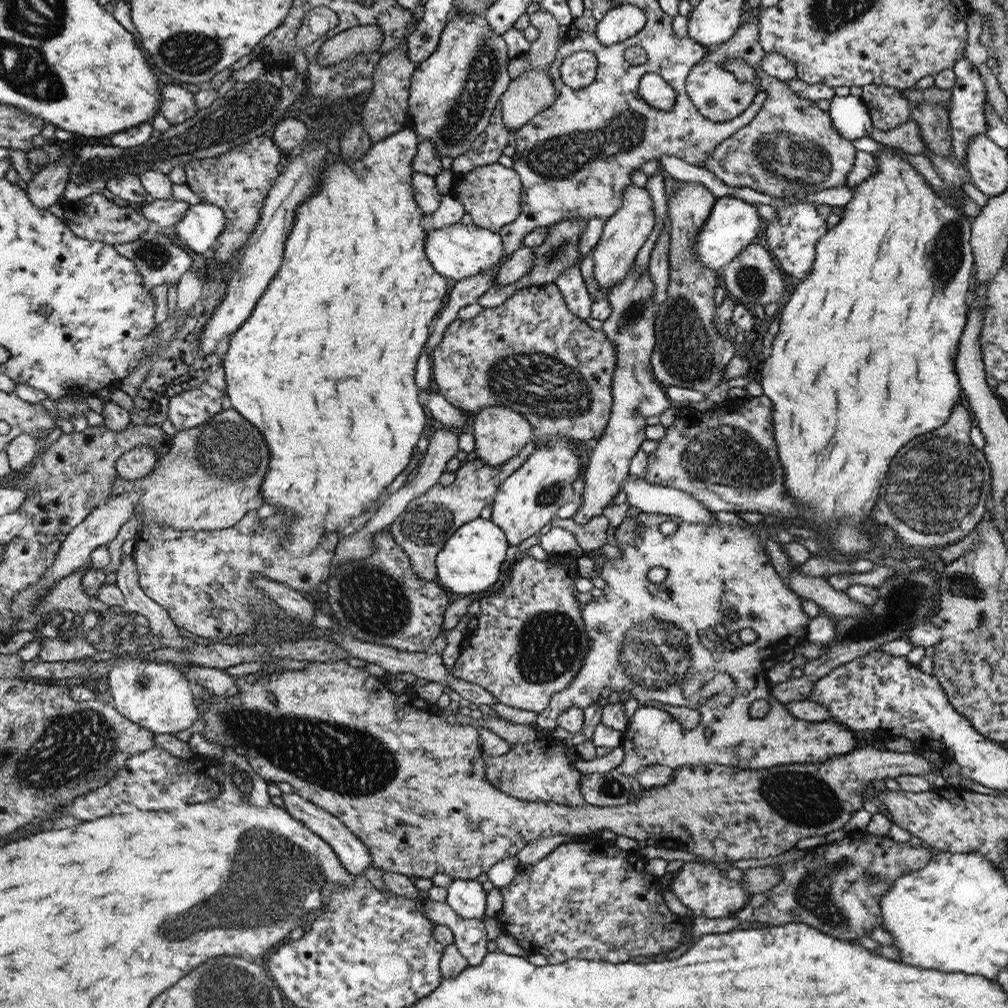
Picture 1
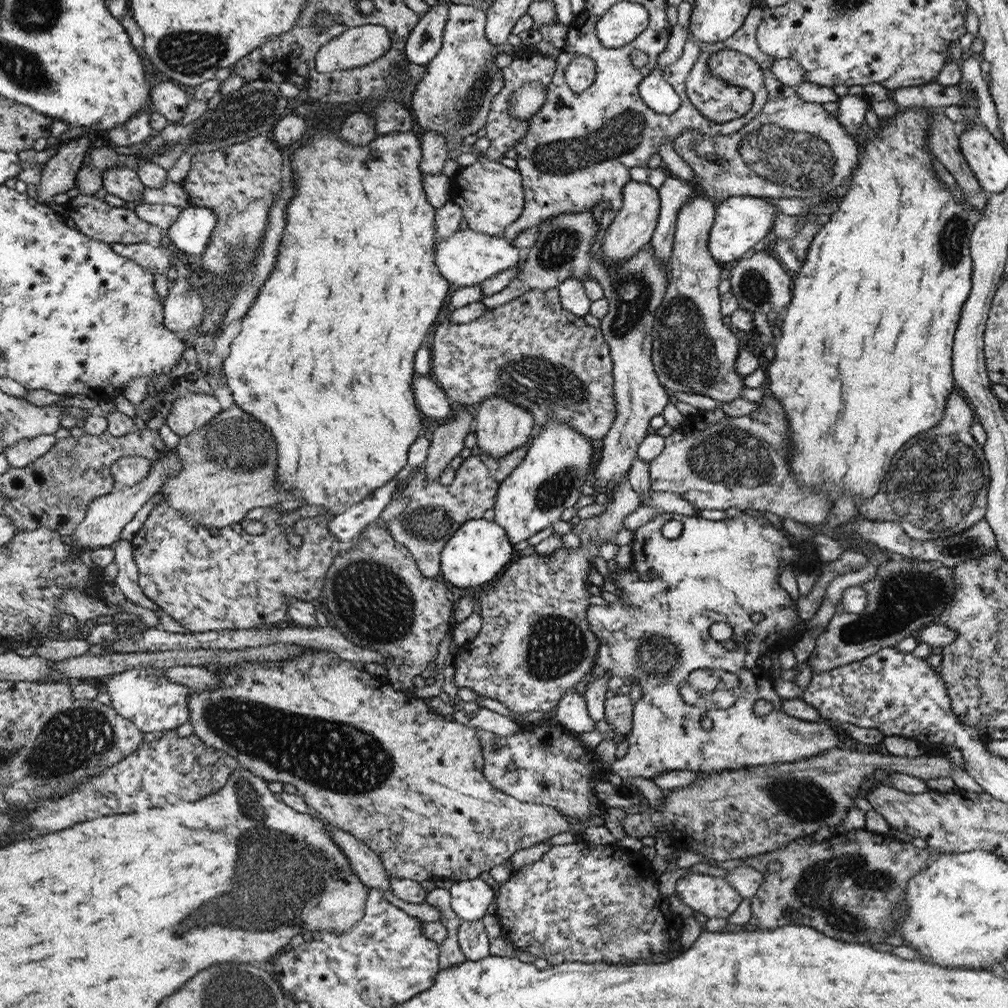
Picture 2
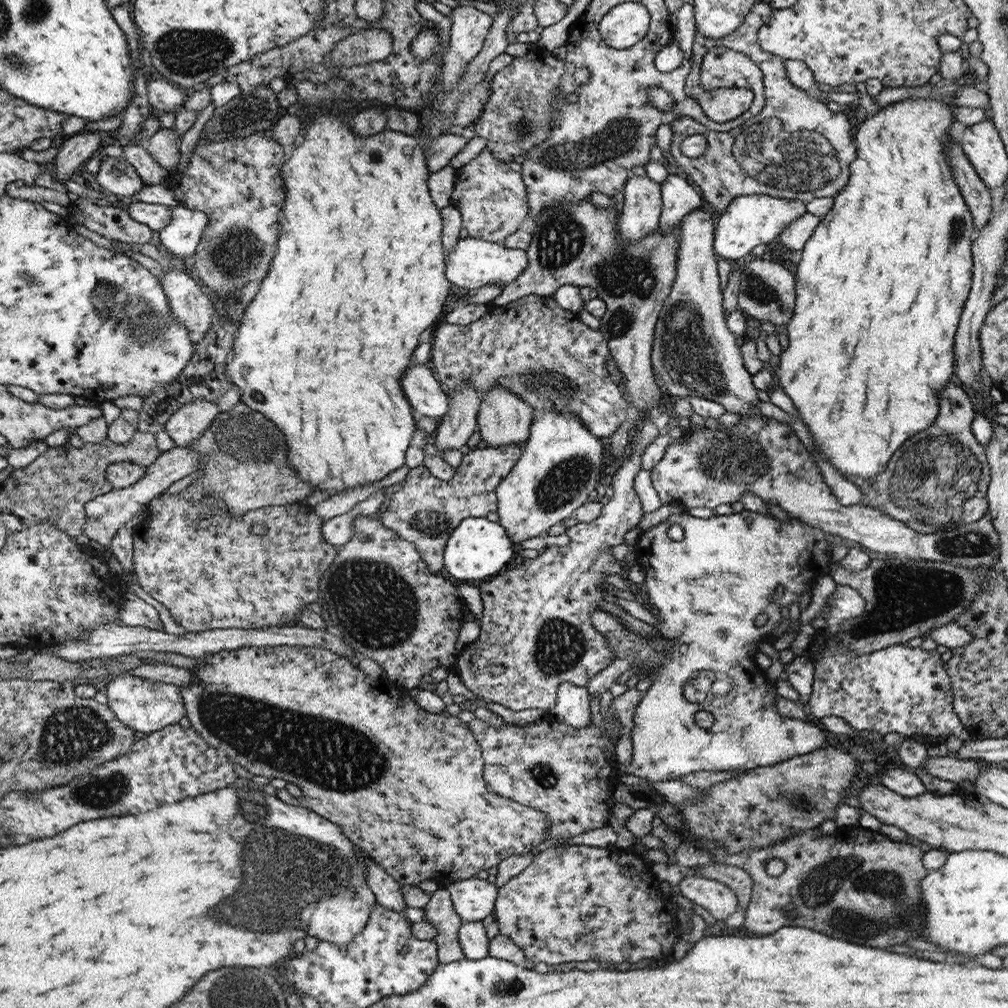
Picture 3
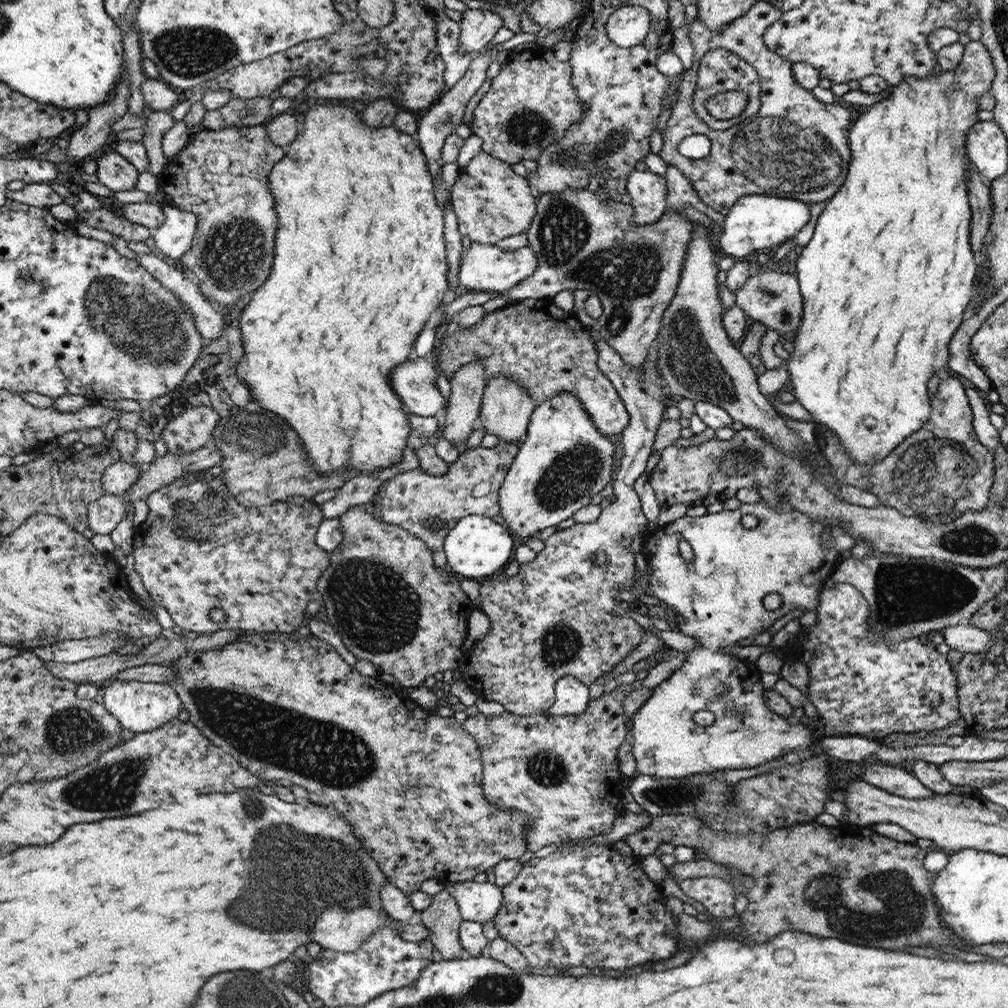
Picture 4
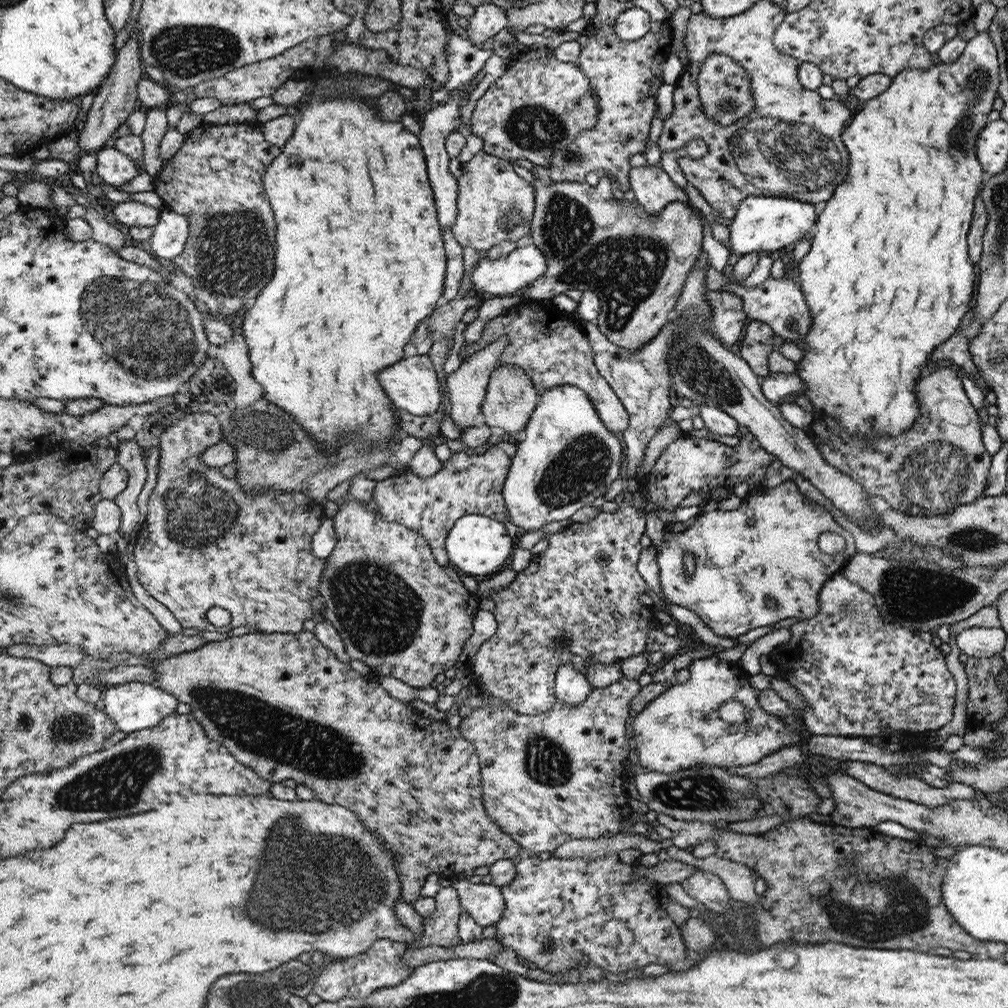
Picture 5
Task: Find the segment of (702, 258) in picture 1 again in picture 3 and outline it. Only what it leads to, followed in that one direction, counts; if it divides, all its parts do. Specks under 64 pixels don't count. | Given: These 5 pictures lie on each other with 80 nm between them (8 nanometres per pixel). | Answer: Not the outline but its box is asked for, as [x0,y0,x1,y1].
[714,195,806,264]

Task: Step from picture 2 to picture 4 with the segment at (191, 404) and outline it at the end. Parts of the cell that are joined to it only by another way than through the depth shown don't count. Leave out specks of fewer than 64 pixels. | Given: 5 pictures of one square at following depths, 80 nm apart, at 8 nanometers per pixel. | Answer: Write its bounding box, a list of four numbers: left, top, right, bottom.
[161,406,219,454]

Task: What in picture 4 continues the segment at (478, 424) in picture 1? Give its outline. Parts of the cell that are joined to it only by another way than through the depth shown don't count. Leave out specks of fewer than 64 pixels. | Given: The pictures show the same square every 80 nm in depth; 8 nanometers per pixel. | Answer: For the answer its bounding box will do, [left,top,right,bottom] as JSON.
[479,375,534,442]

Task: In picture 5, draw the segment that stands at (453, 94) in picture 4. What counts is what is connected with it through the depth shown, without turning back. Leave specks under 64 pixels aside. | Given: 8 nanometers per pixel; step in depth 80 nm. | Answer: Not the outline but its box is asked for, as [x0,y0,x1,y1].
[419,89,470,229]

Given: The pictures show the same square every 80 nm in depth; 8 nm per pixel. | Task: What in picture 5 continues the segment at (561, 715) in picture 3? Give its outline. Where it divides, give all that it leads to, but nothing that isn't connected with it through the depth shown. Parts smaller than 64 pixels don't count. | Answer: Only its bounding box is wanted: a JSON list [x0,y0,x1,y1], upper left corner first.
[555,664,592,705]

